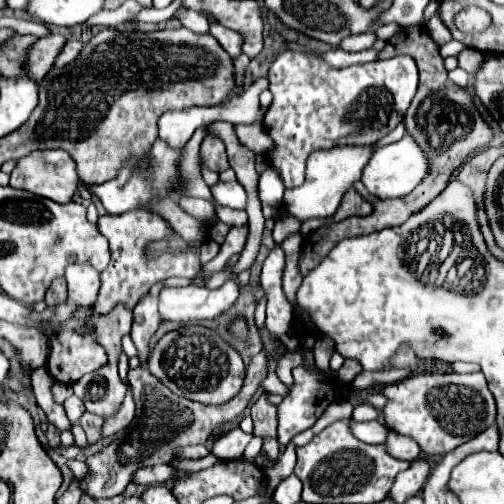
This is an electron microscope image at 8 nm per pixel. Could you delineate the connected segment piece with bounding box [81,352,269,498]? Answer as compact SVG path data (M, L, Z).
M259 352L257 356L253 356L253 360L247 368L247 378L245 378L241 392L233 400L229 400L227 404L221 404L221 406L205 406L205 404L175 396L147 368L143 368L143 366L137 366L133 370L129 368L127 378L133 388L133 400L137 404L135 420L131 422L129 428L121 430L109 446L105 446L99 454L95 454L87 460L91 474L85 482L81 482L81 490L95 498L117 496L131 482L131 476L137 468L169 464L175 448L187 446L187 444L203 444L221 422L229 422L245 410L251 396L255 394L255 390L261 386L261 382L269 374L267 364L269 364L269 356L265 352Z

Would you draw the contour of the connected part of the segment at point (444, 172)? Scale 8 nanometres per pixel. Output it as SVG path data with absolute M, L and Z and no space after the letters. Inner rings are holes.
M425 26L401 28L397 34L393 34L387 40L385 48L379 52L379 58L389 58L389 56L397 56L397 54L409 54L419 68L419 88L417 88L417 94L415 94L403 122L405 122L407 134L413 136L413 140L417 140L417 144L429 158L431 168L429 168L427 176L423 178L423 182L405 198L375 200L375 196L371 196L365 190L363 198L373 206L373 212L369 216L363 216L363 218L351 216L347 220L341 220L331 226L323 226L323 228L307 234L303 238L303 248L301 248L301 258L299 258L299 272L303 276L307 276L315 268L315 264L319 260L323 260L327 256L327 252L333 246L337 246L341 240L371 234L371 232L383 230L383 228L401 226L409 216L413 216L415 212L425 208L433 198L437 198L443 192L443 188L447 186L451 172L455 168L459 168L463 164L463 160L467 156L471 156L475 150L487 146L493 136L491 128L483 122L481 114L477 112L471 94L455 84L451 84L451 80L447 78L447 70L443 68L443 58L439 56L439 48L427 34Z

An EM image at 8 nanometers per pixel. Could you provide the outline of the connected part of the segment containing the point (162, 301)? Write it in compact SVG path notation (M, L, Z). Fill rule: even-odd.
M229 280L221 288L163 288L159 294L159 314L167 322L197 322L213 320L233 308L239 296L239 286Z

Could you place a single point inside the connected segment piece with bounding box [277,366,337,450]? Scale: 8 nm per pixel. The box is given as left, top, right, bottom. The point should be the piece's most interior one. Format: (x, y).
(309, 396)

